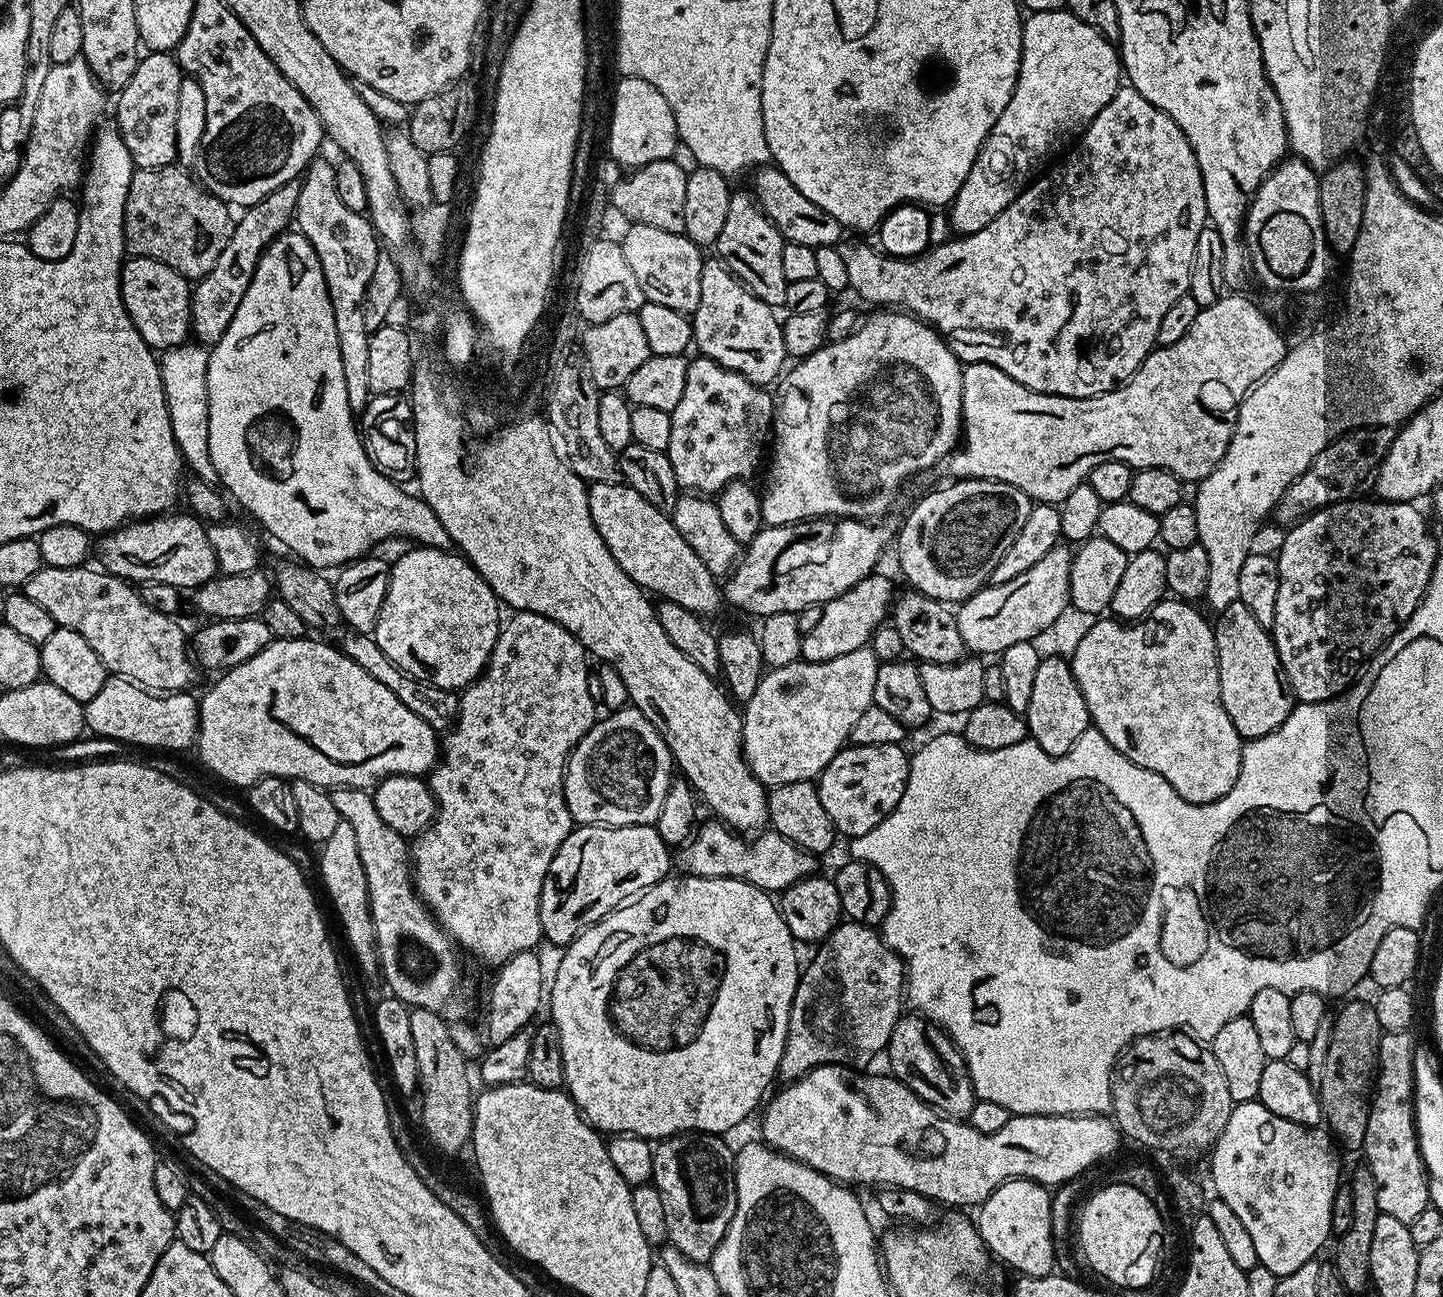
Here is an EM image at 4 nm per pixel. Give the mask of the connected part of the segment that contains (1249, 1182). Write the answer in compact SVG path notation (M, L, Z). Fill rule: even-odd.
M1249 1102L1233 1107L1222 1134L1211 1149L1215 1195L1238 1214L1242 1226L1246 1226L1254 1241L1257 1261L1278 1278L1294 1274L1298 1266L1313 1263L1317 1259L1316 1251L1327 1242L1328 1236L1333 1235L1334 1194L1342 1184L1335 1147L1337 1145L1327 1131L1278 1118L1278 1114L1266 1110L1264 1104Z

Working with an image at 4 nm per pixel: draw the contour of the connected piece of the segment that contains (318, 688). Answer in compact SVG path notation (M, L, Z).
M278 640L266 646L266 650L258 650L254 658L242 662L238 666L227 669L221 680L216 680L208 688L208 693L199 697L200 706L200 730L198 733L198 749L200 748L200 760L216 776L221 776L228 784L244 784L251 786L263 776L282 776L292 780L305 780L311 784L317 784L325 790L333 786L338 788L363 788L375 789L376 785L387 776L419 776L432 771L436 767L436 761L442 747L438 739L437 729L431 728L425 720L418 718L414 710L406 710L406 706L398 698L394 698L391 690L386 690L382 682L378 682L358 662L347 659L346 654L339 647L323 644L320 640Z

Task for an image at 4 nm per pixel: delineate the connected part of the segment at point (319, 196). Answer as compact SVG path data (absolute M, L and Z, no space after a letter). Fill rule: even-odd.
M317 158L308 165L299 183L300 194L294 224L310 242L310 246L314 246L318 262L322 262L326 290L330 306L334 310L334 330L338 330L338 354L342 354L342 374L346 374L346 398L353 413L360 414L372 396L367 367L370 333L364 313L366 286L370 286L374 266L378 266L382 244L372 227L371 219L365 213L350 210L350 206L342 203L335 174L336 164L333 161Z

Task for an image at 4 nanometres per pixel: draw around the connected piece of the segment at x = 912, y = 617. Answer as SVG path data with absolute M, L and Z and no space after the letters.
M907 590L895 597L890 608L890 624L898 630L909 657L926 664L953 664L965 659L966 649L958 630L956 612L945 601L924 596L921 592Z

